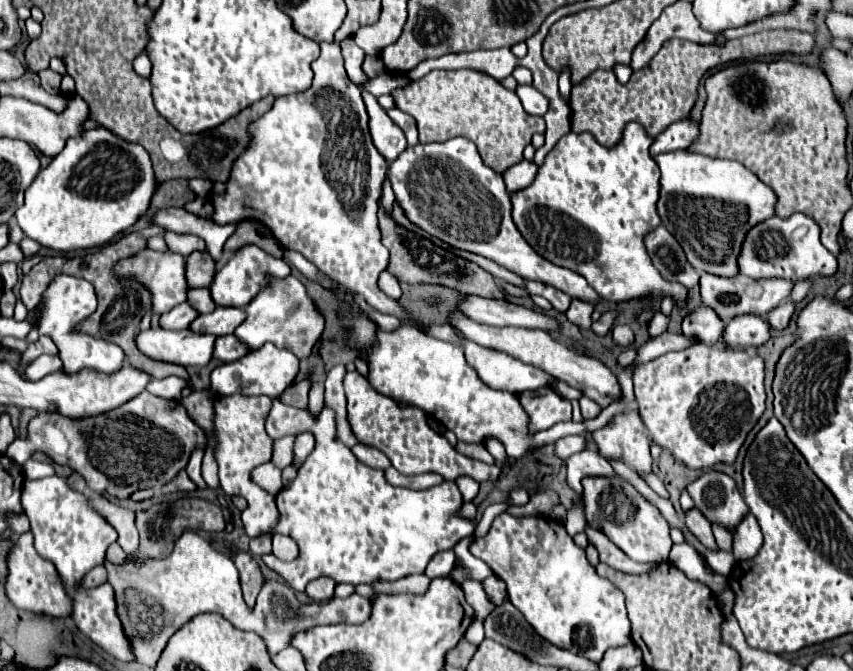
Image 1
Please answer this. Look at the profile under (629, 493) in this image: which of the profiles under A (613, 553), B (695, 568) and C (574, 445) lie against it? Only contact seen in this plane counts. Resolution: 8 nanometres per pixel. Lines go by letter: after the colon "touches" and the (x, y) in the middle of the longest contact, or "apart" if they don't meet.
A: touches (619, 547)
B: touches (669, 552)
C: apart

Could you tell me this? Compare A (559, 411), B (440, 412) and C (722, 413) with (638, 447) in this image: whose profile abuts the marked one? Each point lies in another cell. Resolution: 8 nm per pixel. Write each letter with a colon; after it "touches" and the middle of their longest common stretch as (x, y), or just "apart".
A: apart
B: touches (612, 419)
C: touches (641, 419)

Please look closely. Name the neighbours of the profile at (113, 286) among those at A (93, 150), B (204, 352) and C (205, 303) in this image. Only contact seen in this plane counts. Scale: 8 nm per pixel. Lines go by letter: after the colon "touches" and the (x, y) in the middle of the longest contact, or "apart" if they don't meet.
A: touches (83, 251)
B: touches (154, 359)
C: apart

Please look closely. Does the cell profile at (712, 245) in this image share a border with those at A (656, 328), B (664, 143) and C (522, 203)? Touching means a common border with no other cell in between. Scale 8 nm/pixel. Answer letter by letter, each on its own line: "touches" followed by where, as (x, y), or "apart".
A: apart
B: touches (663, 152)
C: touches (659, 189)

